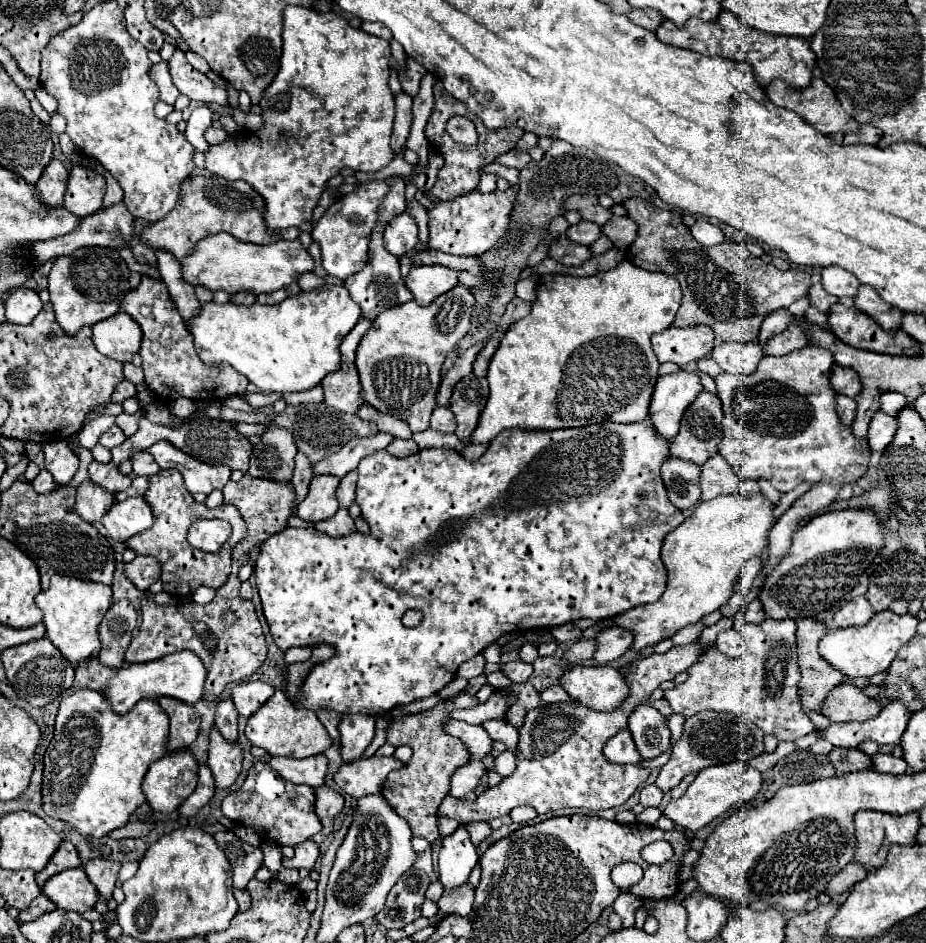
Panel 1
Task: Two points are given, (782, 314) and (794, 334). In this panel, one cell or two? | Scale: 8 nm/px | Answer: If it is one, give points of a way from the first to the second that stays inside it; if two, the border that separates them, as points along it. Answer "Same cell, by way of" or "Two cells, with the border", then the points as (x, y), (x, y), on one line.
Two cells, with the border (763, 347), (774, 336), (781, 334), (789, 326), (789, 323), (796, 319)

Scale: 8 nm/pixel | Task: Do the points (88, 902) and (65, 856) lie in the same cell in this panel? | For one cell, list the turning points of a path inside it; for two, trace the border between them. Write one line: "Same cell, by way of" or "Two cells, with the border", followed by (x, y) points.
Two cells, with the border (41, 887), (44, 887), (52, 876), (60, 874), (64, 870), (83, 867)

